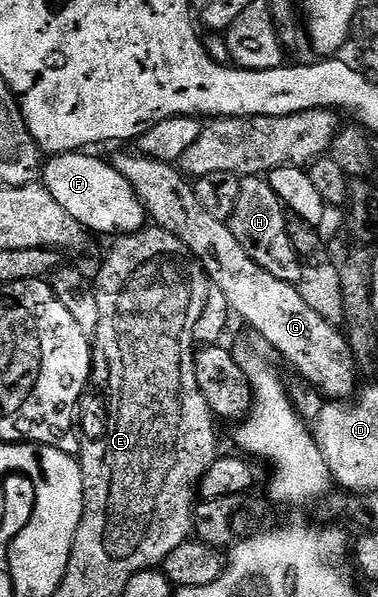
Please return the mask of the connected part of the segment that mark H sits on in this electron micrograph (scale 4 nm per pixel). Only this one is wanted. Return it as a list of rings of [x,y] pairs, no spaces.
[[[266,176],[241,177],[240,198],[228,223],[232,234],[236,234],[236,242],[240,242],[244,250],[248,250],[248,258],[252,258],[252,262],[289,284],[297,285],[302,279],[302,263],[288,234],[286,207],[282,205],[280,198],[276,198],[276,190],[272,190]]]

